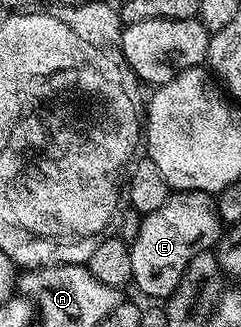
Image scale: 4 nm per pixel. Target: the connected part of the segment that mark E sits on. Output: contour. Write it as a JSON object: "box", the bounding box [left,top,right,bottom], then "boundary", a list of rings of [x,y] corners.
{"box":[130,191,222,301],"boundary":[[[173,191],[168,201],[158,210],[143,213],[138,230],[138,238],[130,246],[130,266],[132,267],[132,284],[144,296],[153,296],[154,299],[163,301],[172,295],[172,291],[182,282],[182,274],[186,266],[199,252],[207,252],[217,247],[222,236],[222,221],[220,212],[216,209],[216,200],[207,192],[177,192]]]}

